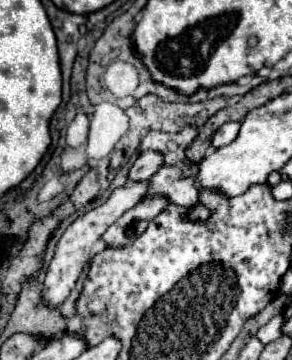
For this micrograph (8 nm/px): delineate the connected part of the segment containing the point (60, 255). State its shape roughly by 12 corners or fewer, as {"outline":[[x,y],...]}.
{"outline":[[116,189],[62,233],[40,301],[60,307],[98,239],[146,195]]}

